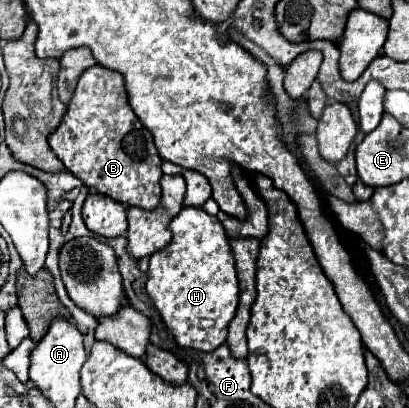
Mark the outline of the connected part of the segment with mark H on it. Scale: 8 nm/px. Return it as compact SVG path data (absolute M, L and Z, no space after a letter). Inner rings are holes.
M183 208L173 220L171 220L171 232L173 240L167 248L155 252L151 256L149 264L149 280L147 280L147 292L163 316L167 328L173 332L175 340L183 348L193 348L199 352L211 352L219 348L227 338L227 326L235 316L237 304L239 304L239 280L235 270L235 258L231 252L229 238L217 220L217 216L209 216L203 208ZM209 318L209 326L201 328L201 320Z

